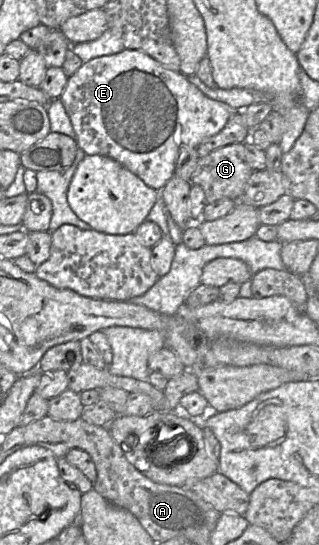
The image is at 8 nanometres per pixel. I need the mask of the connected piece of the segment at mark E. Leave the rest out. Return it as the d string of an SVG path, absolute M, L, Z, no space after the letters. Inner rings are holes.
M126 48L117 54L93 58L90 61L83 63L82 66L68 78L66 87L61 93L59 99L73 126L77 145L86 153L86 155L103 155L116 160L133 174L137 175L147 186L159 191L159 193L170 178L174 176L176 161L180 149L184 146L197 148L203 141L219 133L234 113L234 110L227 104L213 100L204 95L190 82L189 78L180 71L174 72L165 68L162 64L143 51Z

